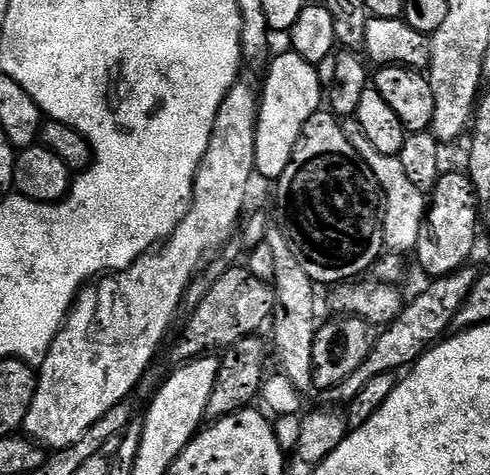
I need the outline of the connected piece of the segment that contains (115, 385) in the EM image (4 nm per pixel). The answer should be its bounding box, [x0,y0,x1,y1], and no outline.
[23,80,259,451]

